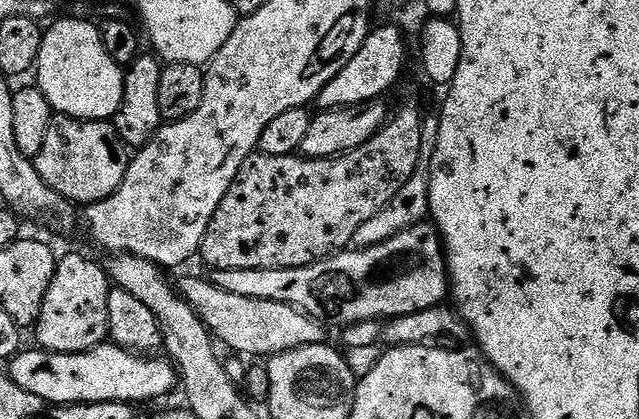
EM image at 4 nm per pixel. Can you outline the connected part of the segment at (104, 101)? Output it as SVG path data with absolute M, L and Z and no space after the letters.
M54 19L50 28L44 29L45 37L39 50L39 58L35 69L36 87L47 98L54 113L62 116L74 116L77 120L108 120L112 121L117 115L119 106L123 102L123 82L125 73L122 65L107 54L103 46L100 27L89 20L57 20Z

